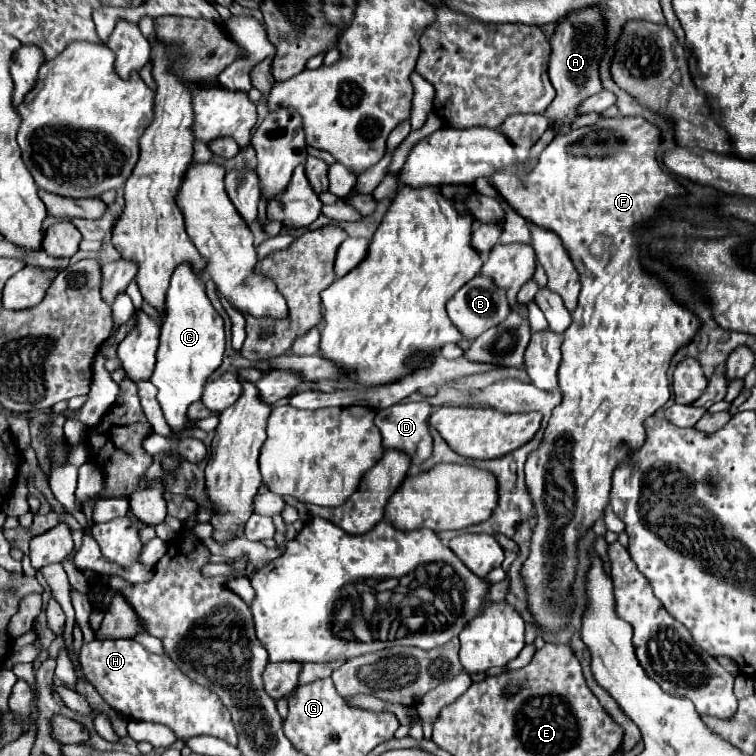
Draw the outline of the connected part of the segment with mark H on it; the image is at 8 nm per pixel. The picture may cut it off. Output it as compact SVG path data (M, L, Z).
M94 639L81 647L81 669L99 695L123 717L167 725L179 739L213 735L237 745L237 731L231 715L211 689L185 677L165 655L149 653L133 639Z

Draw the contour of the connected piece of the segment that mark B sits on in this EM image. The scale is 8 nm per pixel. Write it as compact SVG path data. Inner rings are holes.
M473 277L469 283L465 283L459 293L455 293L453 301L449 301L447 305L447 315L451 319L451 323L461 331L461 335L467 341L477 339L481 333L485 333L487 329L491 329L493 325L499 325L507 315L509 315L511 307L507 303L505 291L495 289L493 281L487 281L487 277Z

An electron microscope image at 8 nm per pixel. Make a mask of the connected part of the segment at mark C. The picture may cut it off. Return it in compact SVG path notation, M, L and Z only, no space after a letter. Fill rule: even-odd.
M183 263L171 277L171 287L167 291L167 315L161 325L157 349L157 363L149 379L157 387L157 401L173 433L183 433L187 429L187 409L191 403L201 399L207 379L221 365L223 351L223 319L207 299L205 283L201 281L201 277L197 277L191 267Z

